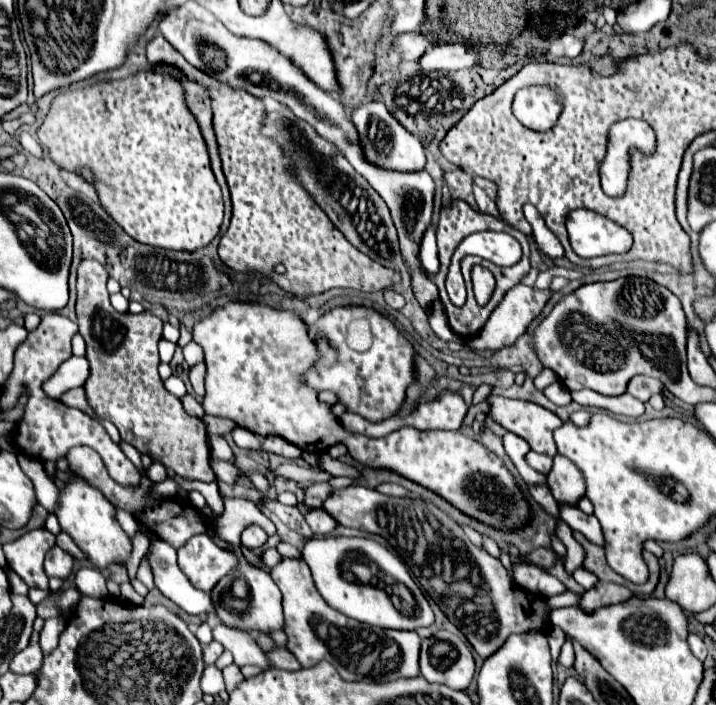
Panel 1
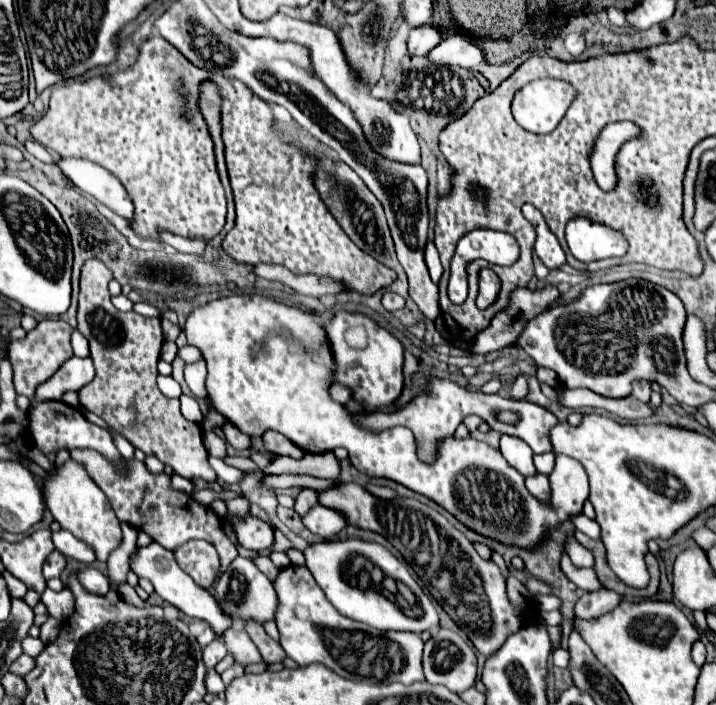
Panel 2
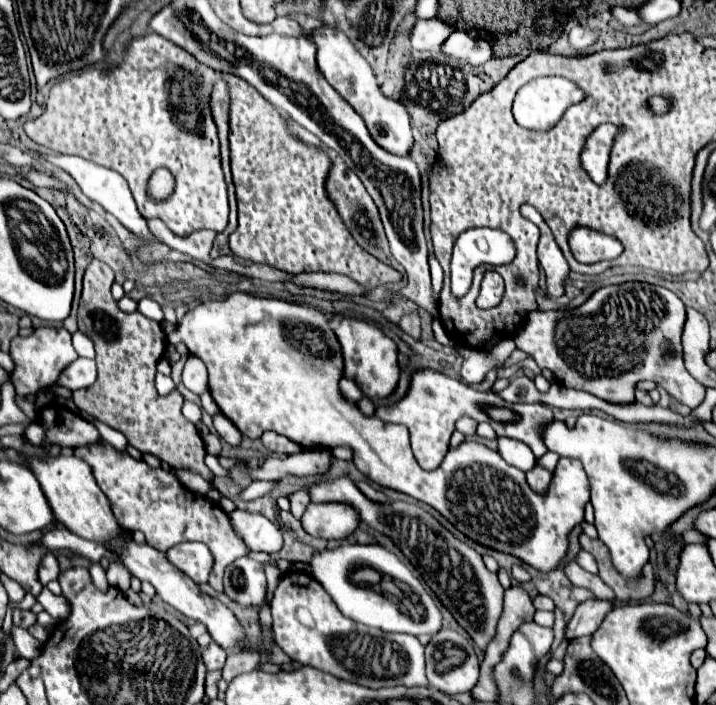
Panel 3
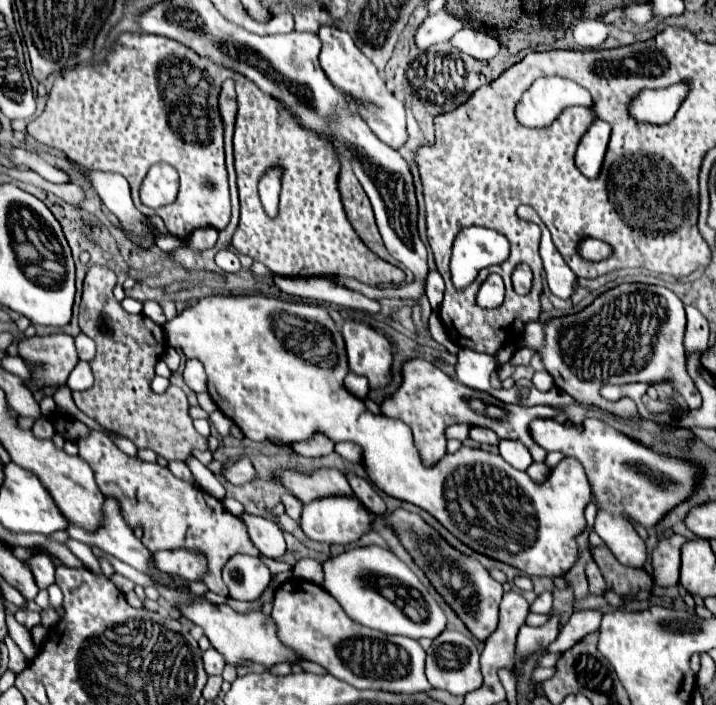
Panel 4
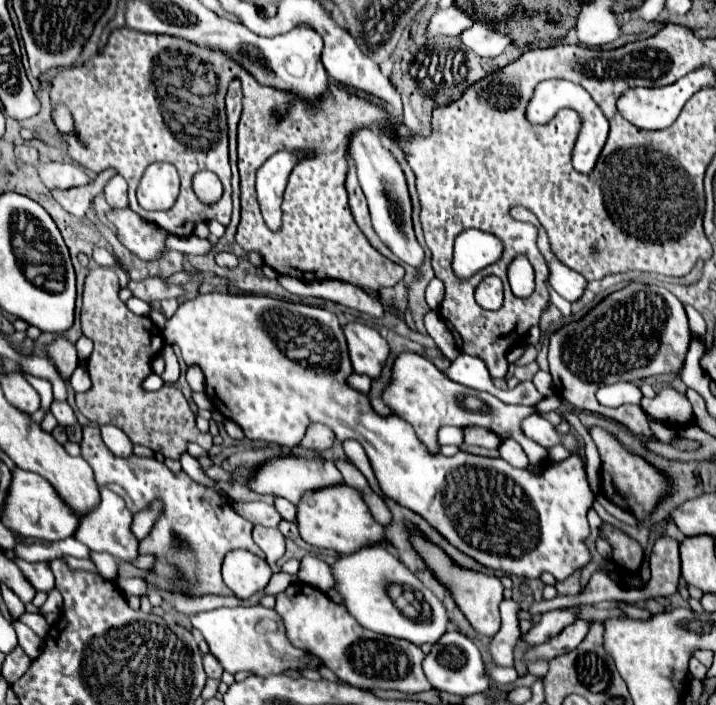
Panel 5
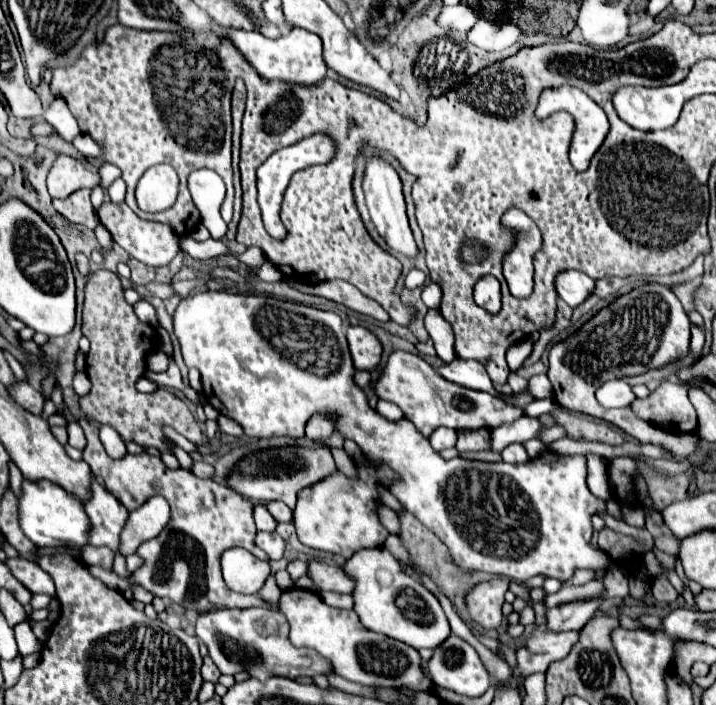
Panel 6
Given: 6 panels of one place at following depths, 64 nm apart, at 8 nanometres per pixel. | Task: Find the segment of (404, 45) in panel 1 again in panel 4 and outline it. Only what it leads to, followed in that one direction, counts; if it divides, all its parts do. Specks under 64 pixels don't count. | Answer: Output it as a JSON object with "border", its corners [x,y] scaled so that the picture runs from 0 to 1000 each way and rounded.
{"border":[[[623,17],[598,23],[587,34],[587,40],[581,43],[581,51],[578,51],[578,60],[587,71],[598,71],[598,68],[626,60],[626,57],[628,57],[628,51],[626,51],[626,20]]]}

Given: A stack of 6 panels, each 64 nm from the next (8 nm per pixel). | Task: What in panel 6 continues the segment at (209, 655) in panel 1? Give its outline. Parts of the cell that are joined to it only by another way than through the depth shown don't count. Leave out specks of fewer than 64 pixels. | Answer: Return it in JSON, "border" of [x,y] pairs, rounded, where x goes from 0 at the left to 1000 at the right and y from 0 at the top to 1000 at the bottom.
{"border":[[[288,930],[288,933],[285,933],[282,959],[285,959],[285,965],[293,965],[293,967],[304,967],[304,962],[307,962],[307,950],[302,948],[302,942],[296,939],[296,933],[293,933],[293,930]]]}

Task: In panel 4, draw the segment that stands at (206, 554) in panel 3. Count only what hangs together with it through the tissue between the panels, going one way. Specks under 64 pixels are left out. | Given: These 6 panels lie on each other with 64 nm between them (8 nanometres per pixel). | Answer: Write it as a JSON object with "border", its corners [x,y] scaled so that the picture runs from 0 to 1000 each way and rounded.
{"border":[[[246,777],[246,780],[218,783],[215,800],[235,814],[251,814],[268,826],[282,823],[291,806],[288,789],[271,777]]]}

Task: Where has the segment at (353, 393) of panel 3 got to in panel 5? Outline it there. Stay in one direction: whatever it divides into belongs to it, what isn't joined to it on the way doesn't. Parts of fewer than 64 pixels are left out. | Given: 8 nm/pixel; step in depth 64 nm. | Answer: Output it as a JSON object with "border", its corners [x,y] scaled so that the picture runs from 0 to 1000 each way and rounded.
{"border":[[[493,528],[485,538],[485,545],[497,555],[514,560],[518,552],[520,538],[510,530]]]}

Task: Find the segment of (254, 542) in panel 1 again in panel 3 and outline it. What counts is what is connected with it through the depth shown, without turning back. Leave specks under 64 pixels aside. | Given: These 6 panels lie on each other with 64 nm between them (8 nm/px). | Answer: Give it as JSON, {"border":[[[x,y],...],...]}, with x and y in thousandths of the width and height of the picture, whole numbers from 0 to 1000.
{"border":[[[335,721],[318,729],[324,749],[330,757],[346,772],[349,780],[363,780],[372,786],[383,786],[394,777],[394,757],[383,740],[369,735],[366,729],[349,729]]]}

